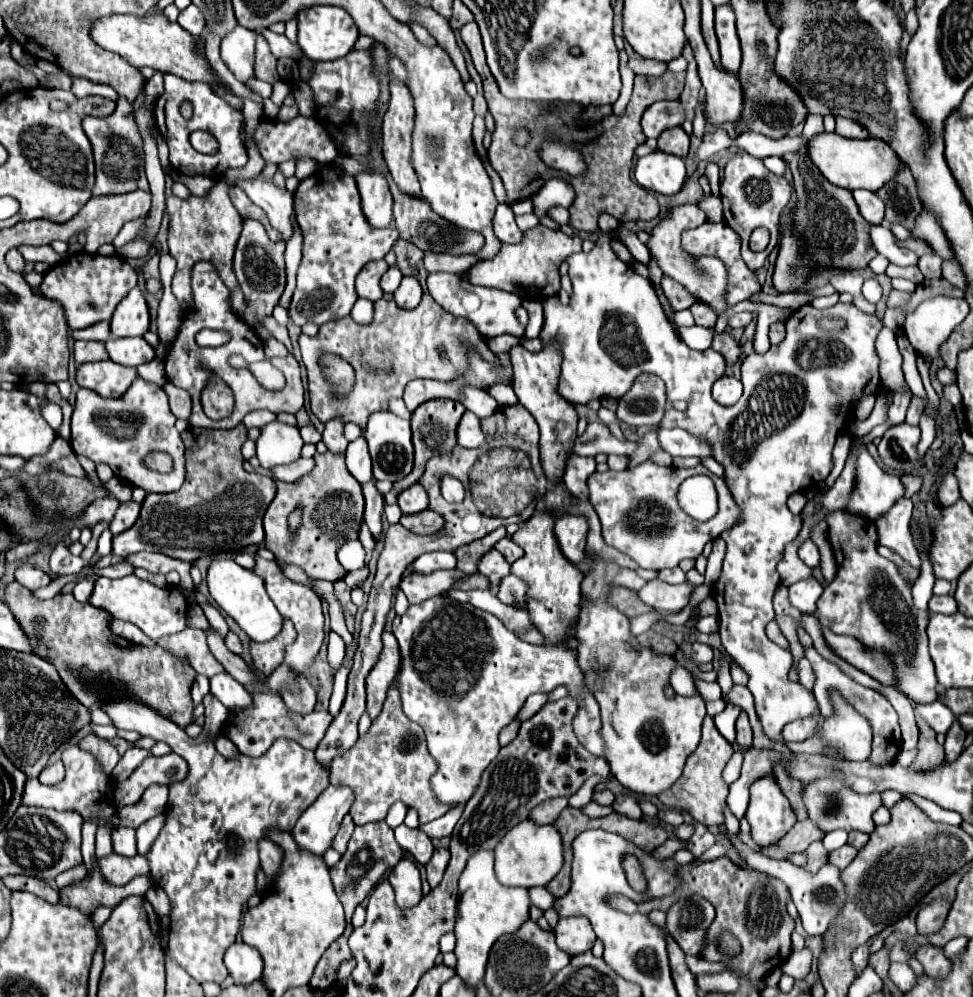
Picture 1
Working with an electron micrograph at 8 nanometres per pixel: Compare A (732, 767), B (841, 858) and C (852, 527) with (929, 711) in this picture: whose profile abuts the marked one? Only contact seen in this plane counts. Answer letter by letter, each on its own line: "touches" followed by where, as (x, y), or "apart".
A: apart
B: apart
C: touches (926, 703)

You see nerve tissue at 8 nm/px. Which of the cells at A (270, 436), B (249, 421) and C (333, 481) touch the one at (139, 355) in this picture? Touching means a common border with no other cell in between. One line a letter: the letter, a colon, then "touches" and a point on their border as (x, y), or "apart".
A: apart
B: apart
C: apart

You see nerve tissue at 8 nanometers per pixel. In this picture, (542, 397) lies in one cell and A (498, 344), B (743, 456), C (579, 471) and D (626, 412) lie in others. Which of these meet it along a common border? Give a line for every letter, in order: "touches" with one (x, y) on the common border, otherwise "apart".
A: touches (511, 346)
B: touches (557, 381)
C: touches (564, 467)
D: apart

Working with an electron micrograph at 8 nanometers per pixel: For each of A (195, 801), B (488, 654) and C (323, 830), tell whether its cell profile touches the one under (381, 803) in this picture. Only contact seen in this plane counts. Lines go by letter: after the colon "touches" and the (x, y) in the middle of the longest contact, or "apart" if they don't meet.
A: touches (328, 776)
B: touches (426, 746)
C: touches (351, 789)

